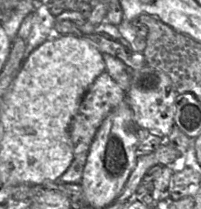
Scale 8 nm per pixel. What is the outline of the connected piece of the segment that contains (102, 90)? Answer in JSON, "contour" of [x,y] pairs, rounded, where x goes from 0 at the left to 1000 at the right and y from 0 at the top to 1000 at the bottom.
{"contour":[[[502,349],[403,478],[348,598],[368,746],[433,732],[517,569],[622,478],[622,440],[532,349]]]}

